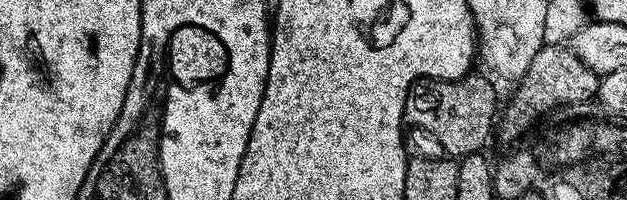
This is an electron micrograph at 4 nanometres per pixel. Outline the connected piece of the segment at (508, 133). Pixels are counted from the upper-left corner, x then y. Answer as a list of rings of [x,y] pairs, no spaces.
[[[543,45],[515,87],[516,95],[508,106],[504,127],[501,130],[499,127],[498,134],[506,141],[512,142],[527,126],[532,125],[542,114],[555,106],[572,106],[575,102],[586,101],[587,98],[595,99],[600,88],[600,79],[601,75],[586,68],[586,64],[582,64],[580,57],[567,45]]]

